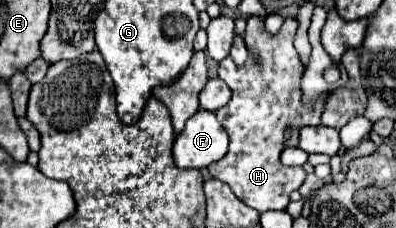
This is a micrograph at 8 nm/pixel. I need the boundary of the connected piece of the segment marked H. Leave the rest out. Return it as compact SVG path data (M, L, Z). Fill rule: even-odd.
M250 16L248 18L248 26L246 26L246 46L248 46L248 60L244 66L236 66L232 62L232 58L224 58L220 62L220 68L218 68L218 76L228 84L228 88L232 90L232 98L226 106L222 106L216 116L220 120L220 124L226 128L228 136L230 136L230 146L228 146L228 152L224 158L220 158L218 162L214 162L212 166L208 166L210 174L222 182L226 182L232 192L250 208L258 210L258 212L266 212L266 210L286 210L288 206L288 196L292 190L298 190L306 178L306 172L296 166L296 168L288 168L288 166L282 166L280 164L280 152L286 148L286 146L296 146L296 138L298 138L298 130L302 126L308 126L308 124L320 124L320 110L322 110L322 104L324 104L324 98L316 104L316 108L306 108L302 106L300 102L300 78L302 78L302 72L304 72L304 66L298 58L298 52L294 50L294 34L296 34L296 28L298 28L298 22L294 18L286 18L284 20L284 26L280 30L280 34L276 36L270 36L266 30L264 30L264 22L256 16ZM286 126L292 126L294 128L294 134L292 138L284 138L284 130Z

